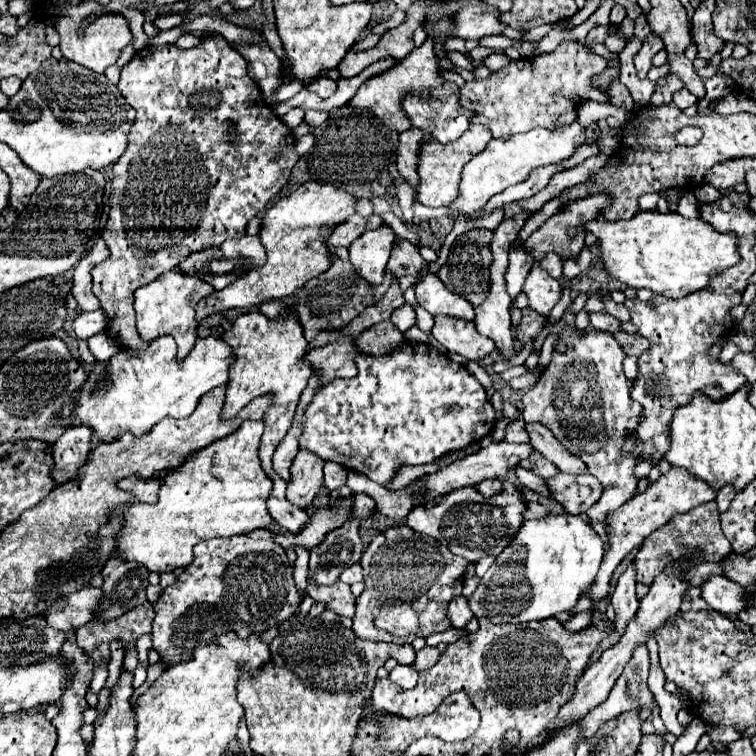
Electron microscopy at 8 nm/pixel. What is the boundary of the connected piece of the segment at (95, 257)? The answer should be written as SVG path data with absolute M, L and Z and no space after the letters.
M96 243L92 247L92 251L76 265L74 269L74 299L78 301L80 309L84 311L96 311L100 309L100 301L96 299L96 295L92 293L92 277L90 271L108 257L108 249L104 243Z

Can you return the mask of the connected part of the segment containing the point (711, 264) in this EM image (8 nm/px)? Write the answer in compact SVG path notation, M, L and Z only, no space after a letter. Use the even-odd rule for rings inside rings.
M654 209L654 211L640 211L628 221L594 219L590 223L586 223L584 231L592 231L600 239L602 259L612 277L620 279L628 287L634 287L634 289L646 287L652 293L660 293L660 295L666 295L672 299L686 297L688 293L704 289L710 283L712 273L722 273L730 267L734 267L736 263L740 263L740 259L742 259L738 253L740 239L736 233L732 233L732 231L720 233L704 219L686 219L680 213L660 213ZM622 263L630 263L630 275L626 275L626 267L622 267Z

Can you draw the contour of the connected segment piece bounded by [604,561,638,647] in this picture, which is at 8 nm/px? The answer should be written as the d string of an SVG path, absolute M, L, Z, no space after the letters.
M632 561L626 567L626 571L620 575L620 579L614 587L614 593L610 597L620 623L616 623L616 631L612 635L608 635L608 641L604 643L604 647L608 647L608 643L612 643L612 639L616 639L616 635L620 635L620 627L624 627L624 623L628 623L628 619L632 619L632 611L636 611L638 597L636 597L634 585L636 585L636 565Z

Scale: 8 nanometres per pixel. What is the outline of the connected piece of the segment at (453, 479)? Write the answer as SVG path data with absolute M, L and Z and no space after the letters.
M502 441L498 445L492 443L492 445L488 445L488 447L472 453L472 455L466 455L464 459L458 459L456 463L450 463L448 467L442 467L434 475L428 475L428 479L426 479L428 493L426 493L424 501L420 501L420 503L426 503L426 501L430 501L436 495L444 495L448 491L454 491L456 487L478 485L484 479L506 479L508 473L512 473L532 453L534 453L534 447L530 443L528 445L512 445L512 443L506 443L506 441Z

